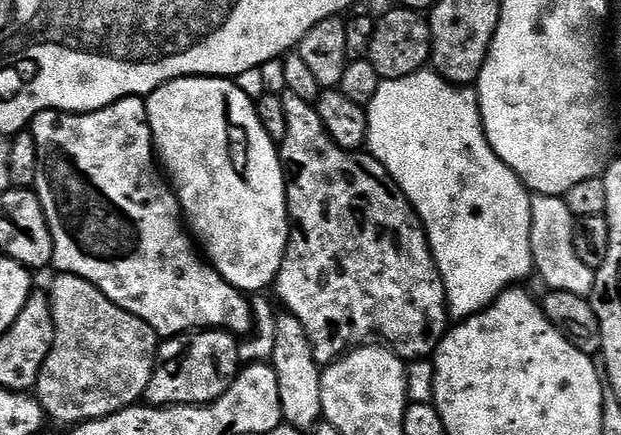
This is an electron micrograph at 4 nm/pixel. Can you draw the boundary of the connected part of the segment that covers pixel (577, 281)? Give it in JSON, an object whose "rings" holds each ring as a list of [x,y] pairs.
{"rings":[[[532,196],[531,199],[531,250],[535,260],[534,272],[543,276],[548,290],[569,291],[569,295],[590,298],[595,292],[596,270],[581,263],[575,246],[577,219],[569,211],[563,197]]]}

